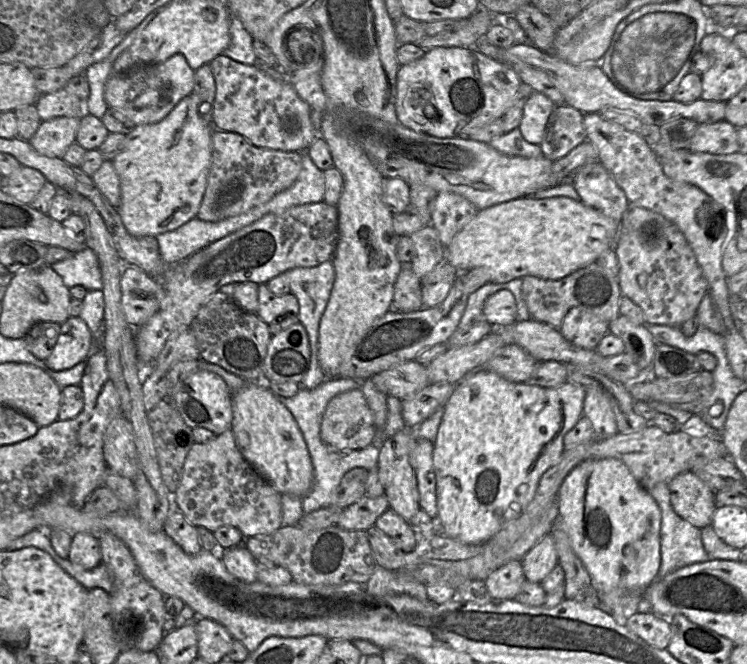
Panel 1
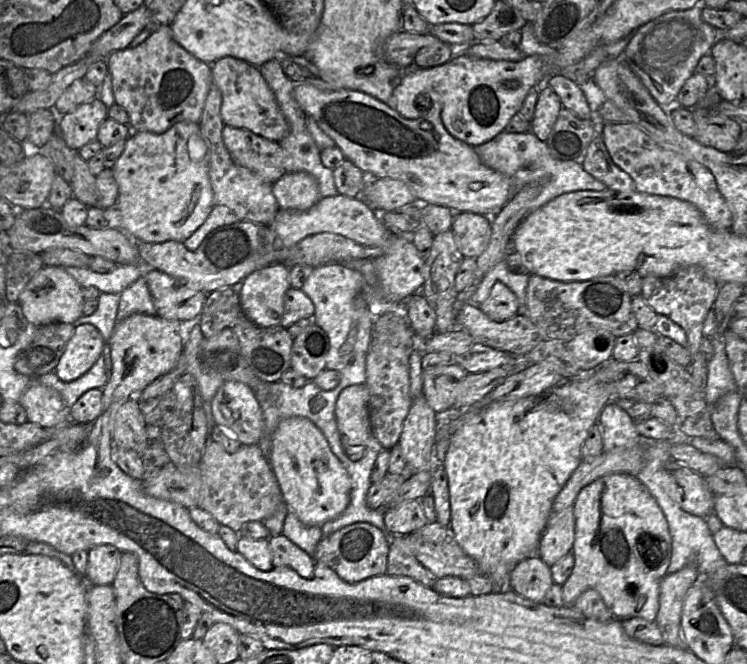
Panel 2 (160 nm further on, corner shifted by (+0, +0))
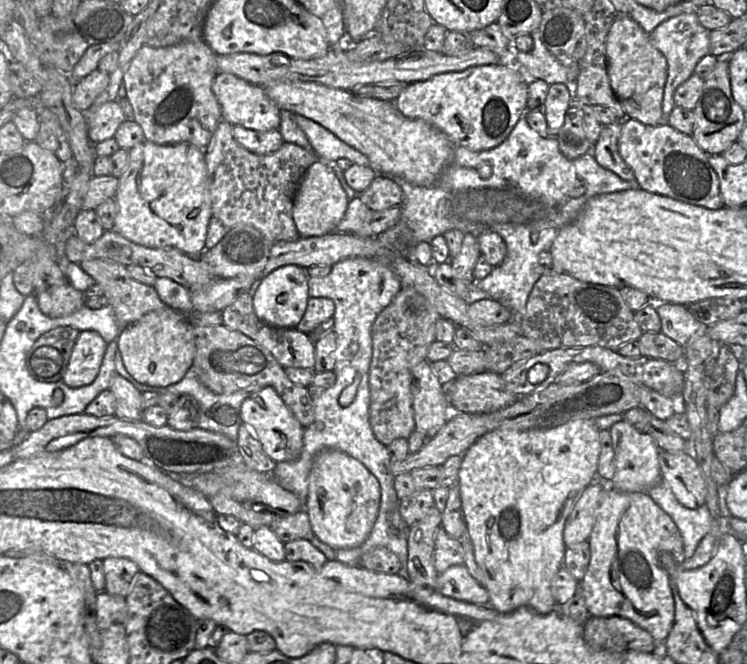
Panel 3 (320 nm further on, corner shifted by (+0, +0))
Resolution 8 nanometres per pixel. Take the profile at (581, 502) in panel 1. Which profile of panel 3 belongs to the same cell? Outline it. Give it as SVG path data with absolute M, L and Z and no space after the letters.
M614 488L605 491L597 510L595 524L588 539L591 559L581 581L586 608L591 616L620 616L648 631L662 645L668 637L675 618L675 602L670 576L660 561L661 553L670 553L677 565L683 563L682 535L672 518L646 492L623 492Z

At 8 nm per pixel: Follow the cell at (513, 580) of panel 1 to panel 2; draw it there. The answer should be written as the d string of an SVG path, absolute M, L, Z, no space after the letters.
M538 556L519 562L509 577L511 590L536 603L543 603L553 584L551 567Z

